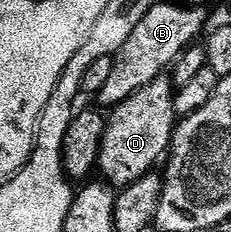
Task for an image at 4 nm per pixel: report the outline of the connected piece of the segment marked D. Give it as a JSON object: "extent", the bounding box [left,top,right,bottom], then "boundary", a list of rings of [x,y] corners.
{"extent":[98,76,178,188],"boundary":[[[164,76],[154,79],[146,84],[146,88],[134,92],[134,96],[127,98],[121,106],[115,107],[107,115],[107,120],[98,170],[99,173],[104,173],[102,178],[105,183],[123,188],[142,180],[142,176],[153,173],[169,153],[172,132],[178,121],[174,108],[173,83]]]}

